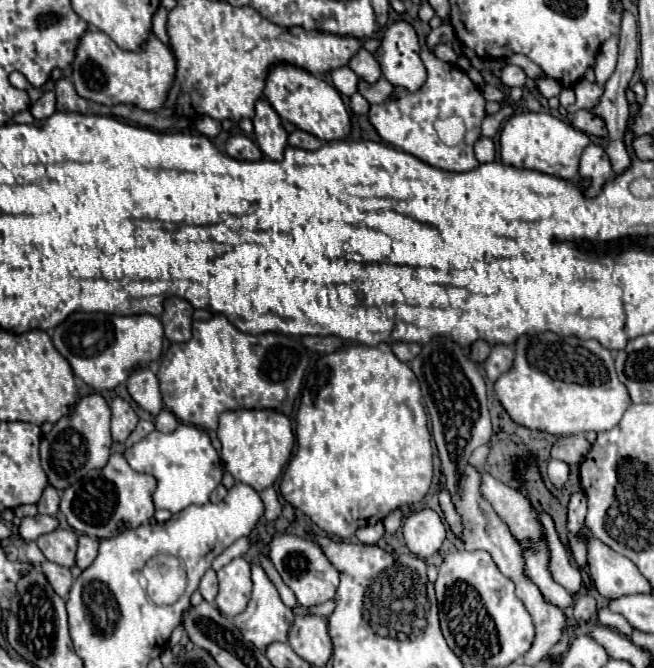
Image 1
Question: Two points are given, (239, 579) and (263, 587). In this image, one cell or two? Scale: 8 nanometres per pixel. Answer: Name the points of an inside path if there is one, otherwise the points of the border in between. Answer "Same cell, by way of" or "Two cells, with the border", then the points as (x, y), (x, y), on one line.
Two cells, with the border (232, 619), (236, 617), (236, 615), (240, 615), (241, 612), (245, 611), (245, 608), (248, 606), (251, 597), (252, 584), (250, 563)

